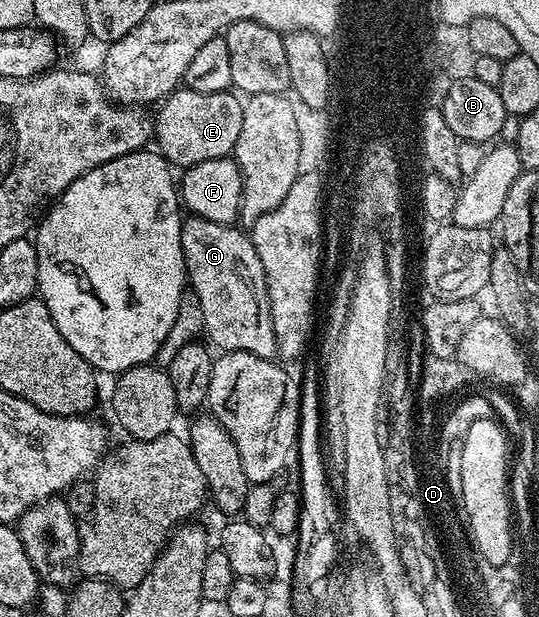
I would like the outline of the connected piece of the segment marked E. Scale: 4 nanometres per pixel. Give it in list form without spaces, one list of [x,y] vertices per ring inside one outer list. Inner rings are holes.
[[[180,87],[168,95],[155,114],[153,134],[157,150],[174,167],[187,169],[210,159],[229,156],[242,131],[243,100],[232,91],[196,92]]]

